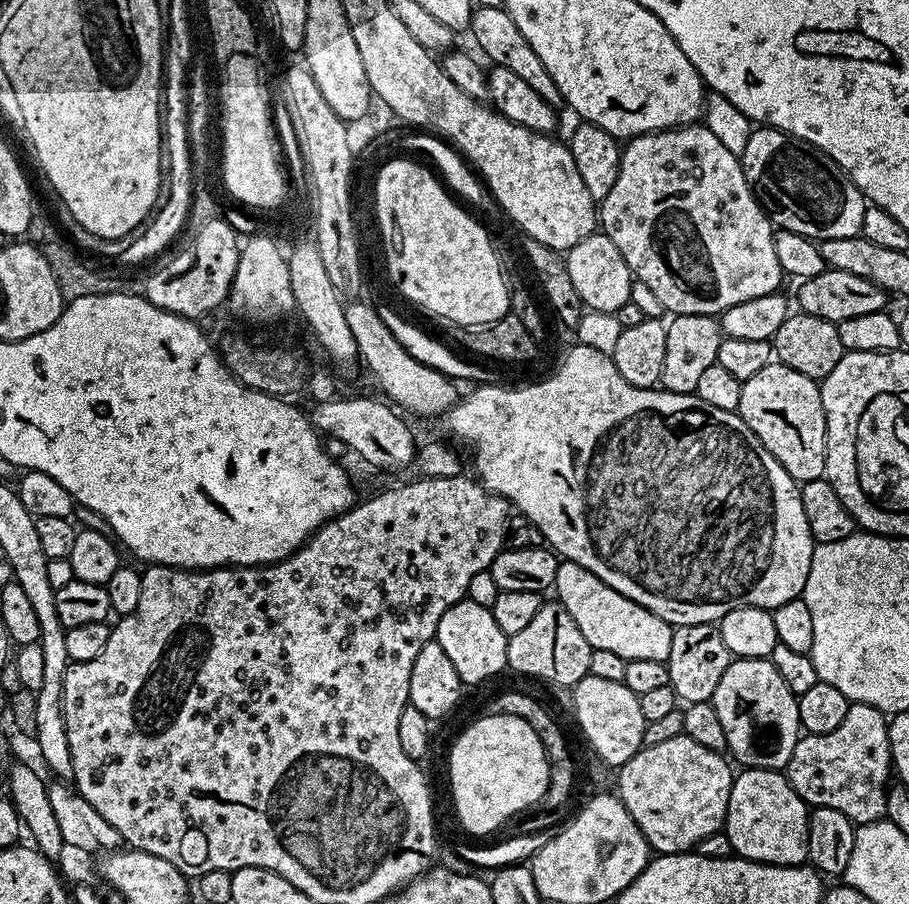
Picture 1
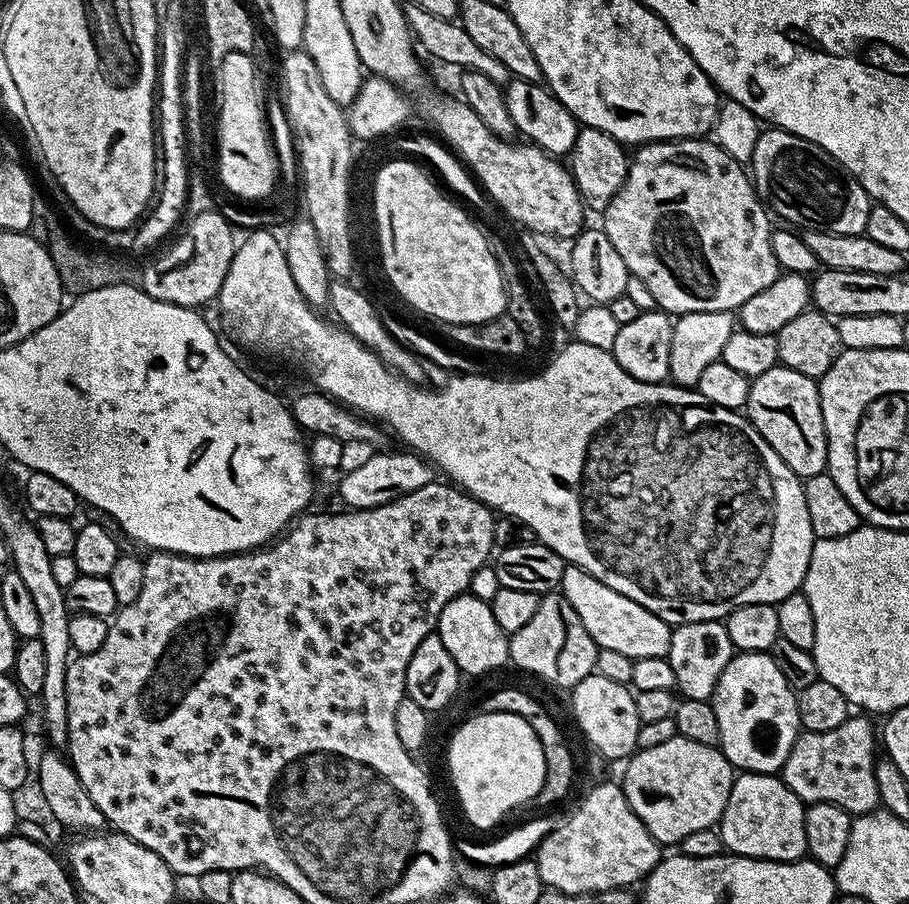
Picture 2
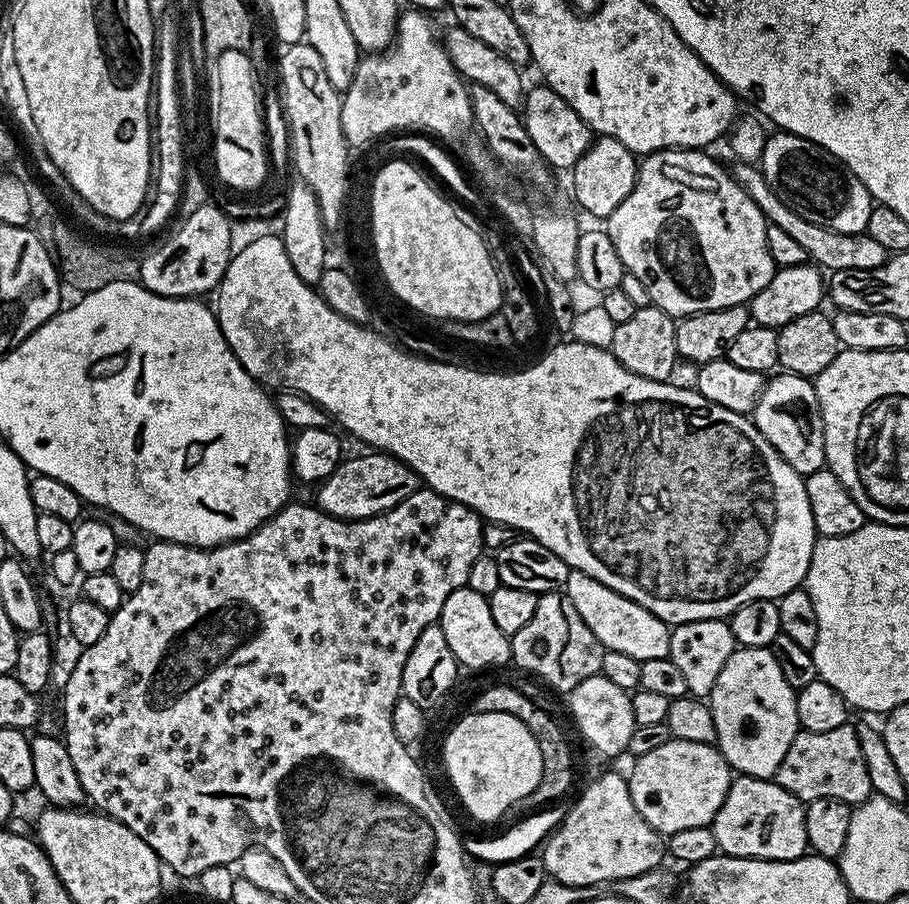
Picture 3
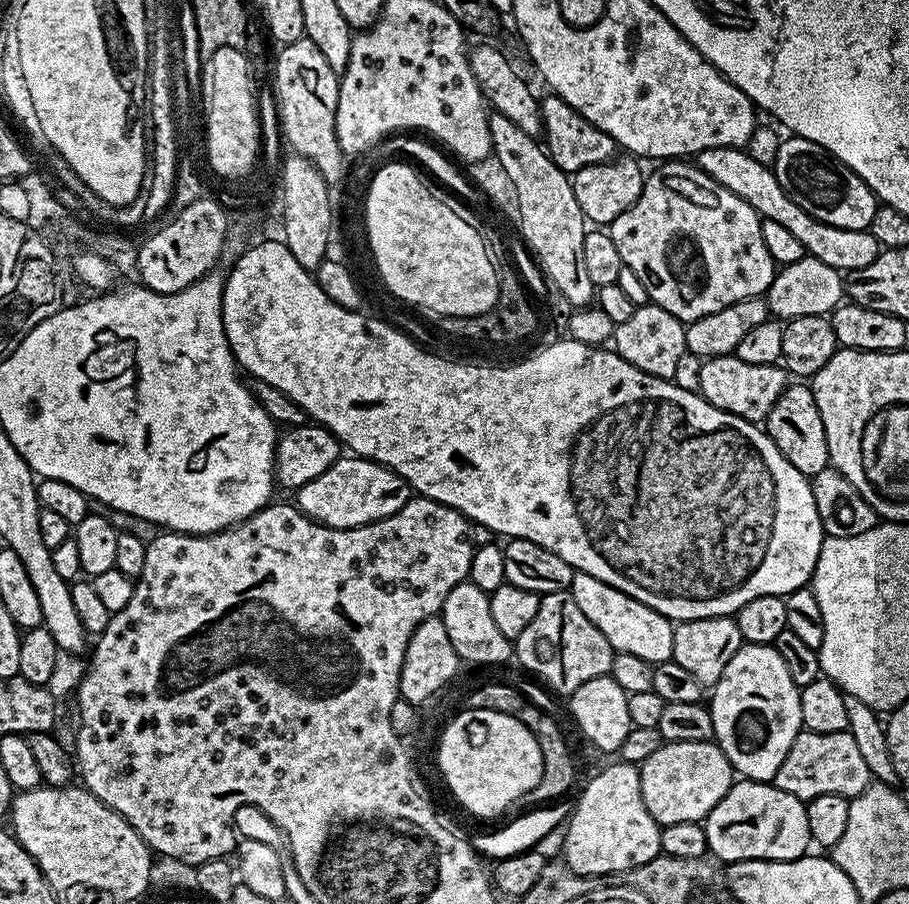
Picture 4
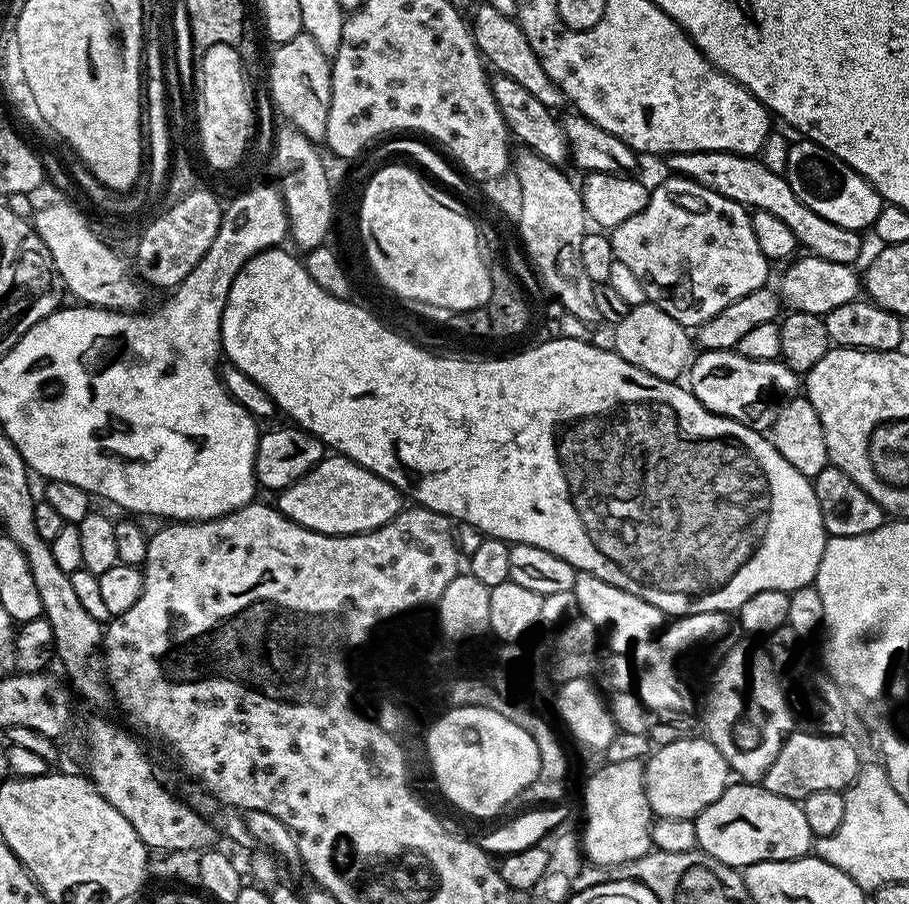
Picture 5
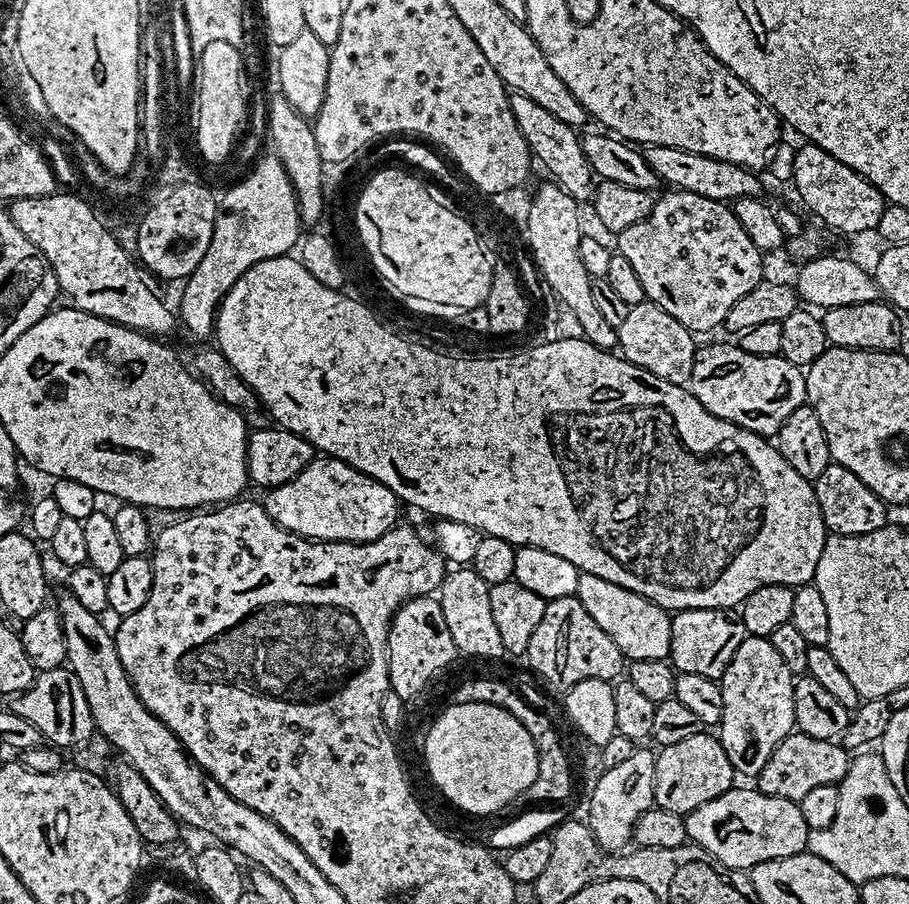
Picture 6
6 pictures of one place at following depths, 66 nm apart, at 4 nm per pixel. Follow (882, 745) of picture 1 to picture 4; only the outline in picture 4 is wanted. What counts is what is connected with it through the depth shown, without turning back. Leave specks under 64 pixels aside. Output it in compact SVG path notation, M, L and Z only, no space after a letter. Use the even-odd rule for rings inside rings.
M802 730L794 738L794 746L790 746L786 758L782 758L774 783L778 790L786 790L786 794L794 794L794 798L807 802L822 794L857 796L868 789L871 780L870 770L849 731L818 734Z

